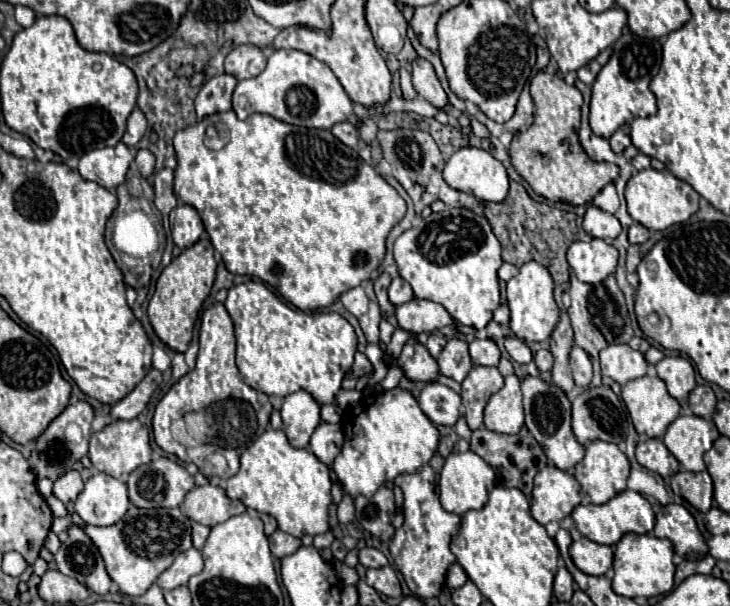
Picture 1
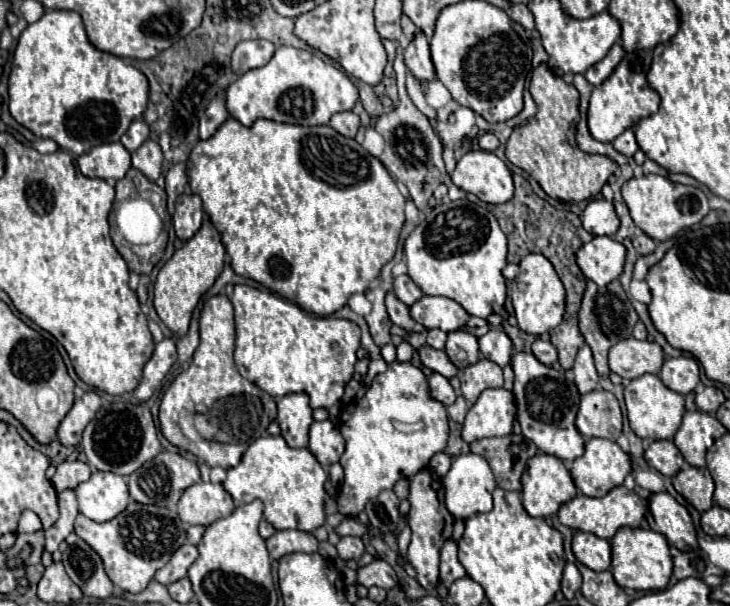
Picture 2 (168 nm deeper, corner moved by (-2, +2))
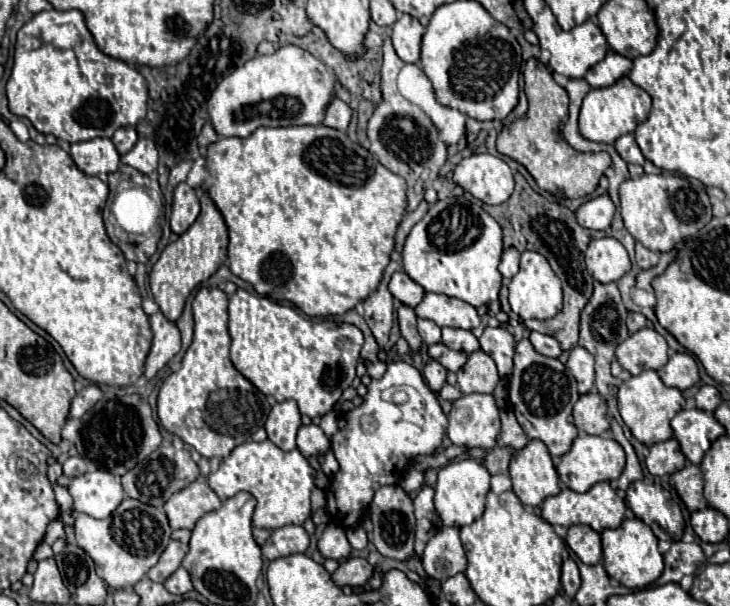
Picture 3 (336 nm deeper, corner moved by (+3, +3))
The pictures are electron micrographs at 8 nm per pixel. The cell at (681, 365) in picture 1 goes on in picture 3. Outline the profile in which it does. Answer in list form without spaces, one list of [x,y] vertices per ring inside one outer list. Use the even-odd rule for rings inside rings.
[[[674,353],[668,363],[658,371],[658,377],[664,385],[676,387],[680,391],[696,385],[700,381],[698,377],[698,365],[692,355],[688,353]]]

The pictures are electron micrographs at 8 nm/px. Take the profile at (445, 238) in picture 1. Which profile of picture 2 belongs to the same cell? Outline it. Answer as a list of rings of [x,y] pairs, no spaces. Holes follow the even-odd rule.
[[[469,200],[437,204],[405,240],[405,256],[409,276],[423,294],[451,298],[479,318],[501,312],[505,302],[501,270],[507,266],[507,238],[487,208]]]

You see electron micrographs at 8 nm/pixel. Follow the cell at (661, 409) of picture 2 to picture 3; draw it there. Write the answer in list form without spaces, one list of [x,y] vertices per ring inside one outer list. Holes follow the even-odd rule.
[[[642,371],[636,377],[630,377],[628,381],[624,381],[618,389],[618,409],[620,415],[626,423],[626,427],[632,431],[632,435],[644,443],[646,447],[660,443],[660,441],[668,441],[672,437],[672,427],[670,421],[674,419],[674,415],[682,409],[684,405],[684,397],[678,389],[674,387],[666,387],[662,383],[662,379],[658,377],[656,371]]]

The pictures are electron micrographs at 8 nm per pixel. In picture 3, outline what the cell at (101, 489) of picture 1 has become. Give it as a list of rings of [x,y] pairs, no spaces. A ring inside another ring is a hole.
[[[92,471],[74,477],[68,491],[74,499],[74,509],[94,519],[106,519],[124,499],[120,481],[106,471]]]

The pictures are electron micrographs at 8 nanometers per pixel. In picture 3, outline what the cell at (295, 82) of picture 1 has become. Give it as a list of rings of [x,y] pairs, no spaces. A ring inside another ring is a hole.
[[[284,45],[272,55],[256,55],[246,65],[224,77],[216,91],[210,95],[208,113],[214,129],[222,137],[248,137],[258,127],[286,127],[286,125],[320,125],[328,105],[336,97],[334,73],[314,55],[296,45]]]

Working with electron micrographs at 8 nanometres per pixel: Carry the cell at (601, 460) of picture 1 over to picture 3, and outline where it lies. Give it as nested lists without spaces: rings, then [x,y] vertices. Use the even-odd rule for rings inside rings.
[[[608,433],[601,435],[580,435],[574,439],[572,449],[558,459],[558,475],[562,485],[566,485],[572,491],[584,493],[592,485],[600,481],[616,481],[624,469],[624,449],[609,438]]]

